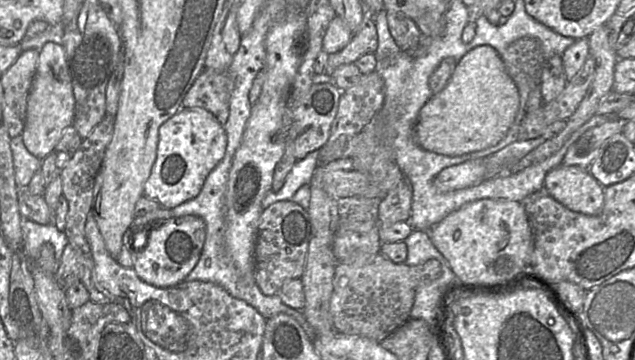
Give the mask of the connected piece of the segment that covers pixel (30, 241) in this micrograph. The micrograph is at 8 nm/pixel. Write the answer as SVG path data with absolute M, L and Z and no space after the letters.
M23 218L21 228L21 248L29 260L36 260L42 245L49 242L54 246L57 262L60 262L63 250L69 243L69 239L64 230L58 229L53 222L39 224L27 218Z

